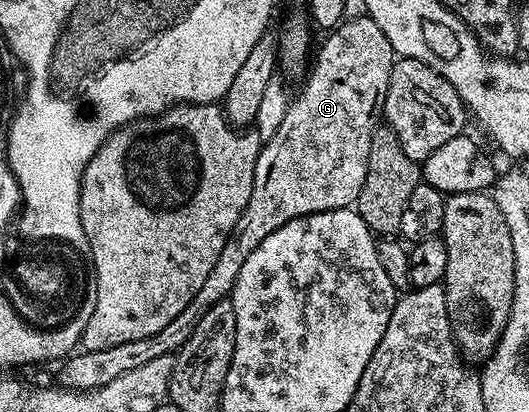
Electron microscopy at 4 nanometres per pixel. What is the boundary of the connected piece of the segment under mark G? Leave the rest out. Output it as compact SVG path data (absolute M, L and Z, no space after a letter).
M367 17L345 19L336 30L327 32L323 38L324 44L321 45L320 52L318 47L314 62L307 72L308 80L297 97L289 102L278 133L262 143L258 161L254 165L254 189L250 193L250 201L246 201L246 209L242 209L242 217L238 217L226 245L222 245L222 253L218 253L218 261L214 269L210 269L202 289L194 293L194 301L190 301L190 305L186 305L186 309L182 309L182 313L174 317L174 321L168 322L150 337L126 341L122 345L112 346L111 349L81 350L65 358L62 363L64 368L61 369L58 379L59 386L67 387L70 391L93 391L109 381L114 381L114 377L131 373L157 357L173 356L182 345L186 345L190 333L194 333L194 325L202 321L202 313L206 313L210 305L218 305L218 301L231 296L246 257L250 257L250 253L254 253L254 249L258 249L258 245L262 245L262 241L266 241L266 237L270 237L274 229L282 229L286 221L294 221L298 217L352 207L355 204L358 193L362 193L362 181L366 181L366 165L370 165L370 141L374 141L376 128L382 123L394 52L390 41L386 41L386 33L382 33L382 29L378 29L378 25L374 25L374 21Z

